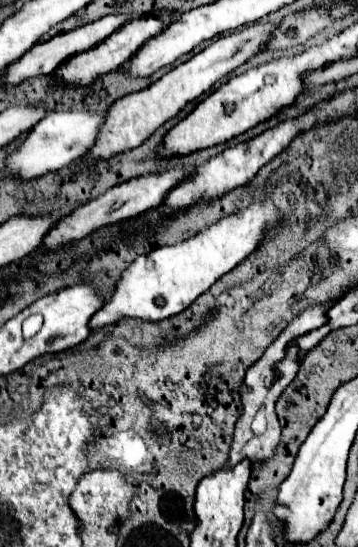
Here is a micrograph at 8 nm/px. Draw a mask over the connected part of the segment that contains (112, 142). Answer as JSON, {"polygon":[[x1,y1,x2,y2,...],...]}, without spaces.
{"polygon":[[276,23,266,25,252,25,244,31,236,31,232,35,220,37,212,45,208,45,204,51,196,53,190,61,174,67,170,73,166,73,162,79,152,83,150,87,124,95,116,103,108,107,108,123,104,123,104,131,100,131,100,141,96,141,96,147,88,151,88,155,82,155,84,165,94,165,98,161,106,161,114,155,120,155,124,151,130,151,134,147,140,147,160,125,164,125,168,119,172,119,186,103,200,97,204,91,208,91,216,81,220,81,224,75,246,63,252,55,256,55,264,41,268,39,270,31,276,27]]}

